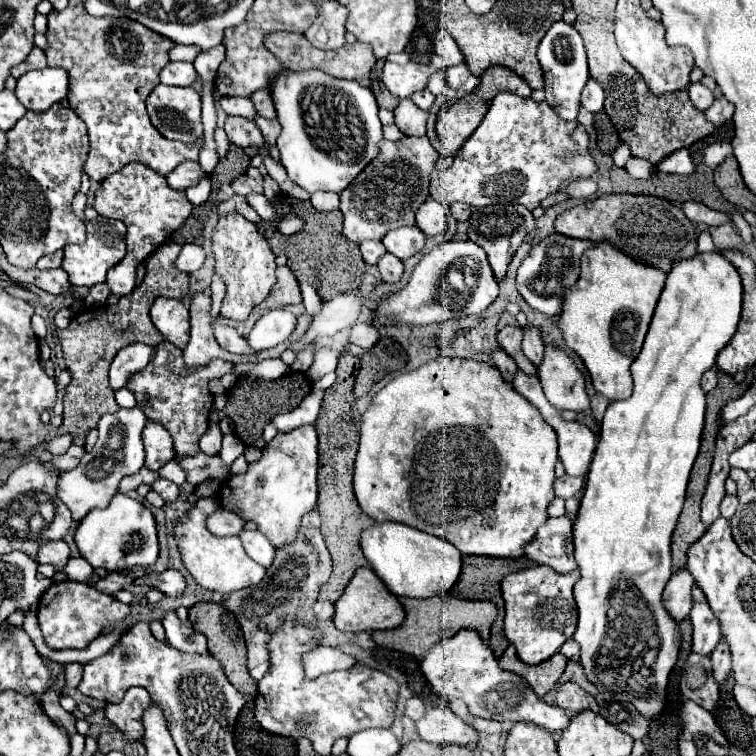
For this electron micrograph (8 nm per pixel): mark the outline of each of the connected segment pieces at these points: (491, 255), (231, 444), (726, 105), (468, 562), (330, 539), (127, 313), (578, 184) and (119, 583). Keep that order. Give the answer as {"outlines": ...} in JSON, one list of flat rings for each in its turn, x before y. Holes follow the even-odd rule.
{"outlines":[[[492,204,478,210,472,210,470,226,468,226,468,238,476,244,480,244,488,256,488,264,496,276,498,282,506,278,506,270,520,248,520,244,526,240,526,236,536,228,536,220,530,210,526,210,520,204]],[[234,434,224,436,222,440,222,450,220,450,220,458,224,460,224,466,230,470,232,462,244,452,244,444,240,442,240,438,236,438]],[[718,94,718,96,714,98,714,104,712,104,704,114,706,114,706,118,708,118,712,124,720,126,720,124,724,124,728,118,732,118,732,114,734,114,734,104,728,102,722,94]],[[464,556,462,558,462,572,460,572,460,578,458,582,452,586,452,590,448,594,452,596,460,596,460,598,468,598,468,600,492,600,496,606,498,606,498,618,494,622,494,628,492,628,492,636,490,636,490,648,494,650,496,658,500,658,504,654,504,650,508,648,508,642,504,638,504,632,502,632,502,620,504,620,504,600,500,596,500,582,504,576,516,572,516,570,522,570,522,568,528,568,532,566,534,562,528,560,528,558,518,558,518,560,510,560,510,558,484,558,484,556],[496,642,504,642,502,646,496,646]],[[344,354,336,368,336,382,326,390,320,416,316,420,318,440,320,440,320,468,318,468,318,512,322,516,322,536,326,540,326,546,332,554,334,570,330,580,320,588,318,600,336,602,342,590,346,588,348,580,356,572,356,568,368,566,362,550,360,550,360,534,364,528,372,526,374,520,366,516,352,490,352,468,354,468,354,456,358,450,358,434,360,434,360,412,354,404,354,378,358,374,360,362,352,354]],[[170,244,170,246,160,246,156,252,152,252,146,260,146,276,144,280,134,288,130,296,120,298,118,304,114,306,104,306,100,310,92,312,82,312,76,318,72,318,70,326,64,330,58,330,58,338,62,344,64,360,66,366,72,374,72,382,66,388,64,394,64,420,62,426,56,430,56,434,70,434,72,442,82,446,84,444,84,434,88,430,96,428,100,416,104,414,114,414,120,410,120,406,114,400,114,390,108,384,108,368,118,354,120,348,134,344,134,342,144,342,150,346,156,346,162,342,160,332,150,320,150,306,154,298,166,296,166,298,182,298,190,290,190,278,186,272,176,268,176,258,182,250,182,244]],[[576,180,576,182,570,182,566,192,576,198,576,200,588,200,594,192,596,192,596,182,594,180]],[[112,572,112,574,108,574,106,578,98,580,98,582,94,584,94,588,96,588,98,592,104,592,104,594,116,594,118,590,128,588,132,582,134,582,134,578,130,578,130,576,122,576,122,574]]]}

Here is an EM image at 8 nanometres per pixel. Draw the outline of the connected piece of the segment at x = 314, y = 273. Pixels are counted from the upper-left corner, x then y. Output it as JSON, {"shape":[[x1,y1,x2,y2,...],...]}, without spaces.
{"shape":[[278,194,272,200,276,212,280,216,296,214,304,220,304,228,298,234,284,236,284,234,274,234,268,238,270,248,274,254,282,254,282,248,288,258,288,268,294,272,294,276,300,282,308,282,318,290,318,296,336,296,342,290,356,290,360,286,360,276,366,272,366,264,360,256,358,244,352,244,344,234,342,234,342,212,332,210,332,212,318,212,308,200,296,200,286,194]]}

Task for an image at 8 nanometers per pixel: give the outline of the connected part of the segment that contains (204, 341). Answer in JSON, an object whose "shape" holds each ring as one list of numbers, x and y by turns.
{"shape":[[198,292,192,298,192,306,190,306,190,318,192,318,190,344,184,350,186,370,200,368,200,366,204,366,204,364,208,364,210,360,216,360,216,358,224,358,224,360,230,360,230,362,246,360,246,358,238,358,238,356,234,356,230,352,224,352,216,344,216,340,212,336,210,314,208,314,210,304,212,304,212,300,204,292]]}

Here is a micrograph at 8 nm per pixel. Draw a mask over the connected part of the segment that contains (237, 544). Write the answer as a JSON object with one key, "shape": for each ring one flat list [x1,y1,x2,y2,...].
{"shape":[[200,498,184,518,176,522,176,538,178,538,178,548,182,554,182,562,192,574,192,578,206,590,218,590,222,594,242,590,248,586,256,586,262,578,266,568,250,560,244,552,242,540,238,536,228,536,220,538,214,536,206,530,206,519,218,509,216,498]]}

